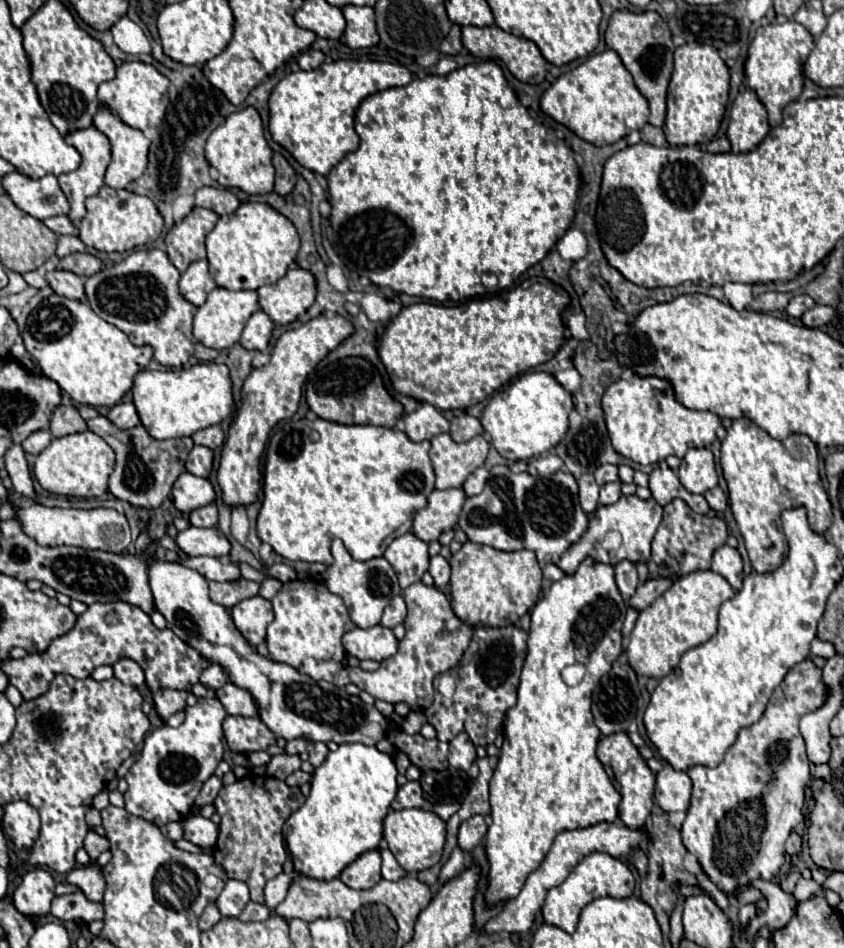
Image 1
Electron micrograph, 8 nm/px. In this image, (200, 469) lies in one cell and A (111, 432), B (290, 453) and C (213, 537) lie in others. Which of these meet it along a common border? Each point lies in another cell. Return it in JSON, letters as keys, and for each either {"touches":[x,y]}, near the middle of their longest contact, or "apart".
{"A":{"touches":[187,456]},"B":"apart","C":"apart"}

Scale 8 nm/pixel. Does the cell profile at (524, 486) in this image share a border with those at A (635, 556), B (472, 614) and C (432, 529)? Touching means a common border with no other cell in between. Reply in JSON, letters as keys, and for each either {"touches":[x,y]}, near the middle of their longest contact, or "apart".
{"A":{"touches":[574,541]},"B":{"touches":[508,551]},"C":{"touches":[461,510]}}

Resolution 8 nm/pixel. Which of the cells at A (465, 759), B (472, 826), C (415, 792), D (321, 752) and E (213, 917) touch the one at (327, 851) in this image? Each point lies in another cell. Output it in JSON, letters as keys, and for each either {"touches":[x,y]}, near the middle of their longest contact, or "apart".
{"A":"apart","B":"apart","C":{"touches":[394,798]},"D":{"touches":[323,760]},"E":"apart"}

